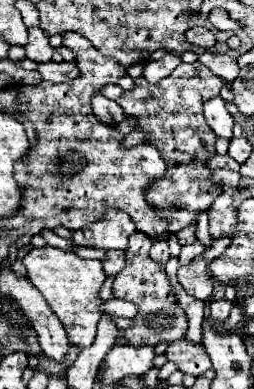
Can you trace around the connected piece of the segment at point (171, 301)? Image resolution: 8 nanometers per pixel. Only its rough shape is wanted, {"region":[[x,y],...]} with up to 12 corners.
{"region":[[133,232],[113,296],[139,308],[125,344],[173,344],[187,334],[153,240]]}

